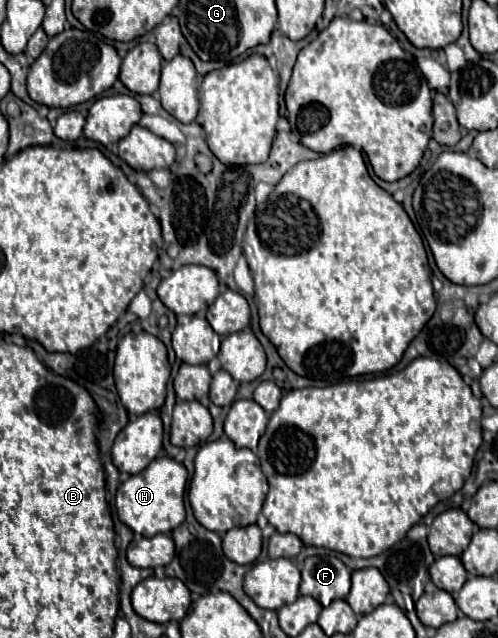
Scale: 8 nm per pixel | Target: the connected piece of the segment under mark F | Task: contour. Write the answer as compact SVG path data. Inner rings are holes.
M333 554L309 556L301 570L303 596L313 596L321 606L329 606L335 598L345 598L351 588L351 572Z

